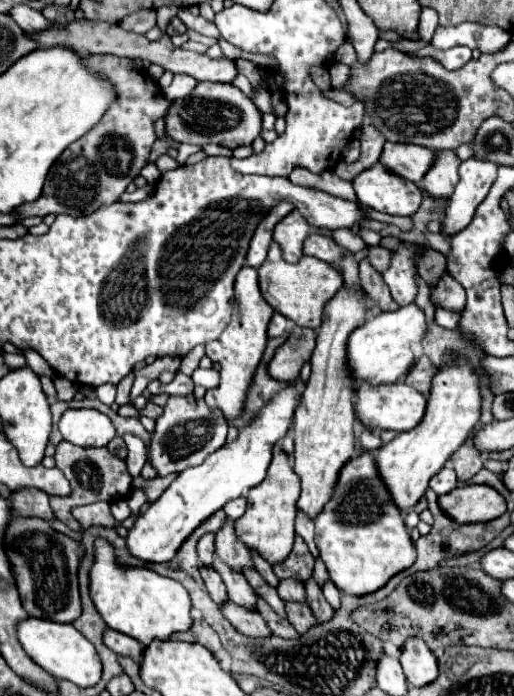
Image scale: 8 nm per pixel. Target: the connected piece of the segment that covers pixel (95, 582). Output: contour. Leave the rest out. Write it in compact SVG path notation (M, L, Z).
M106 539L94 541L94 565L90 569L90 599L104 623L120 633L148 645L152 639L168 639L176 631L186 631L192 625L190 595L174 579L162 577L146 567L120 565L114 547Z

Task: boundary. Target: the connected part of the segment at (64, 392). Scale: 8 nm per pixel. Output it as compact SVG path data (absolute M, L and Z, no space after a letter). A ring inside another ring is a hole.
M54 375L54 385L56 385L56 391L58 391L58 399L62 401L70 401L74 397L74 393L78 391L78 385L70 383L68 379L64 379L62 375Z

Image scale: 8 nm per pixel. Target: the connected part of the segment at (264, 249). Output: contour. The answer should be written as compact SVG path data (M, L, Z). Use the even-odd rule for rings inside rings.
M280 203L278 207L274 207L264 219L262 223L258 225L252 241L250 241L250 249L248 249L248 257L246 257L246 265L250 267L260 267L262 261L266 259L266 253L268 253L268 247L272 243L272 231L276 227L276 223L288 215L294 207L290 203Z

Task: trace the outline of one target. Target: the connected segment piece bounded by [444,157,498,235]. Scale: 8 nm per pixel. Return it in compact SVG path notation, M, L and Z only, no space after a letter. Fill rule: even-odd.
M472 157L460 165L460 183L450 195L450 203L446 207L446 217L444 217L446 235L456 235L472 221L476 207L488 195L496 175L498 175L498 163L490 163L484 159L480 161Z

